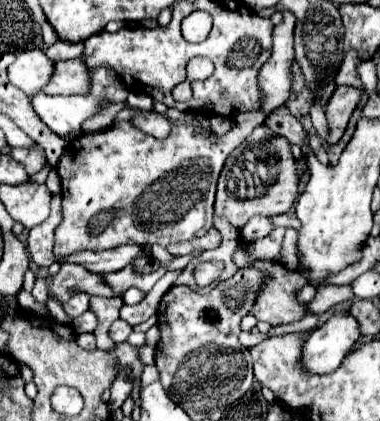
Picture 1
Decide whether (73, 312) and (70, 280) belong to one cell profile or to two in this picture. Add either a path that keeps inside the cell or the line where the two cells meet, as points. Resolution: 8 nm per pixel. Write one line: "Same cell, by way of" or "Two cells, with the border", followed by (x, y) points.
Two cells, with the border (63, 305), (68, 300), (70, 300), (70, 298), (76, 292), (85, 292), (90, 296)

